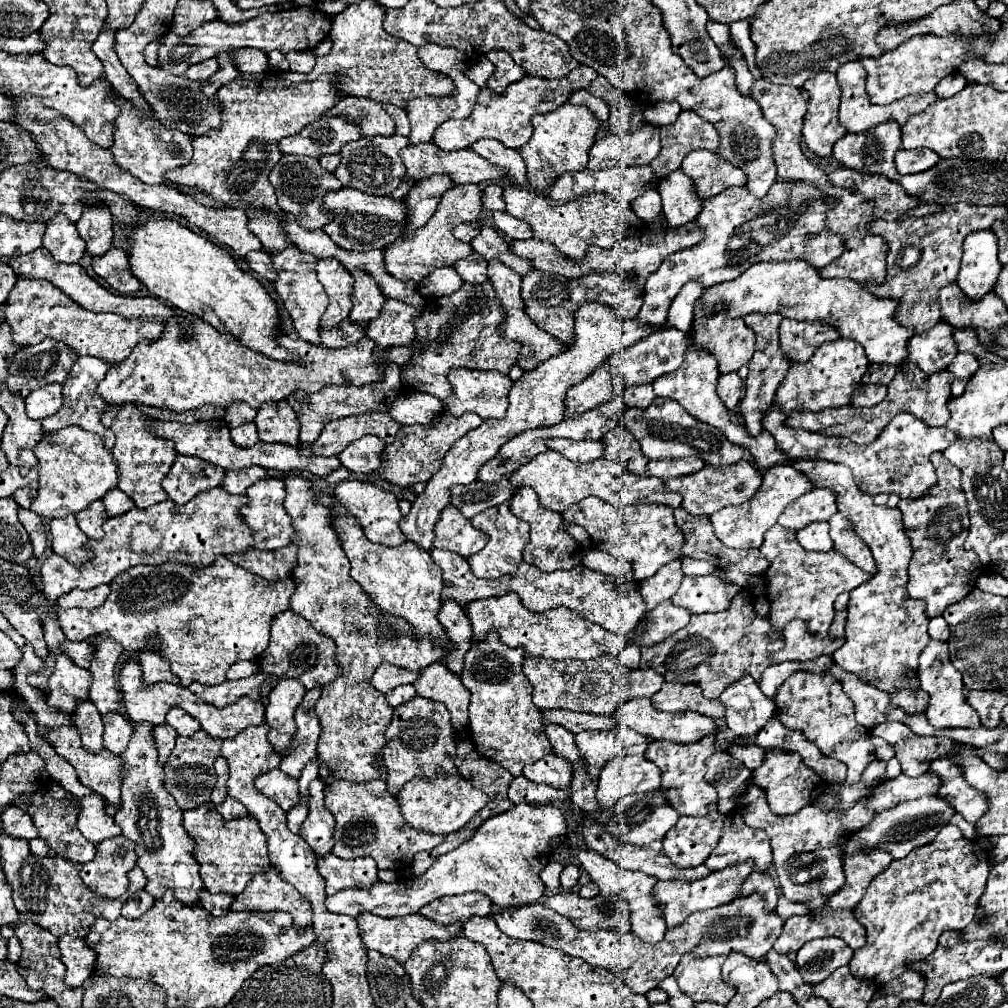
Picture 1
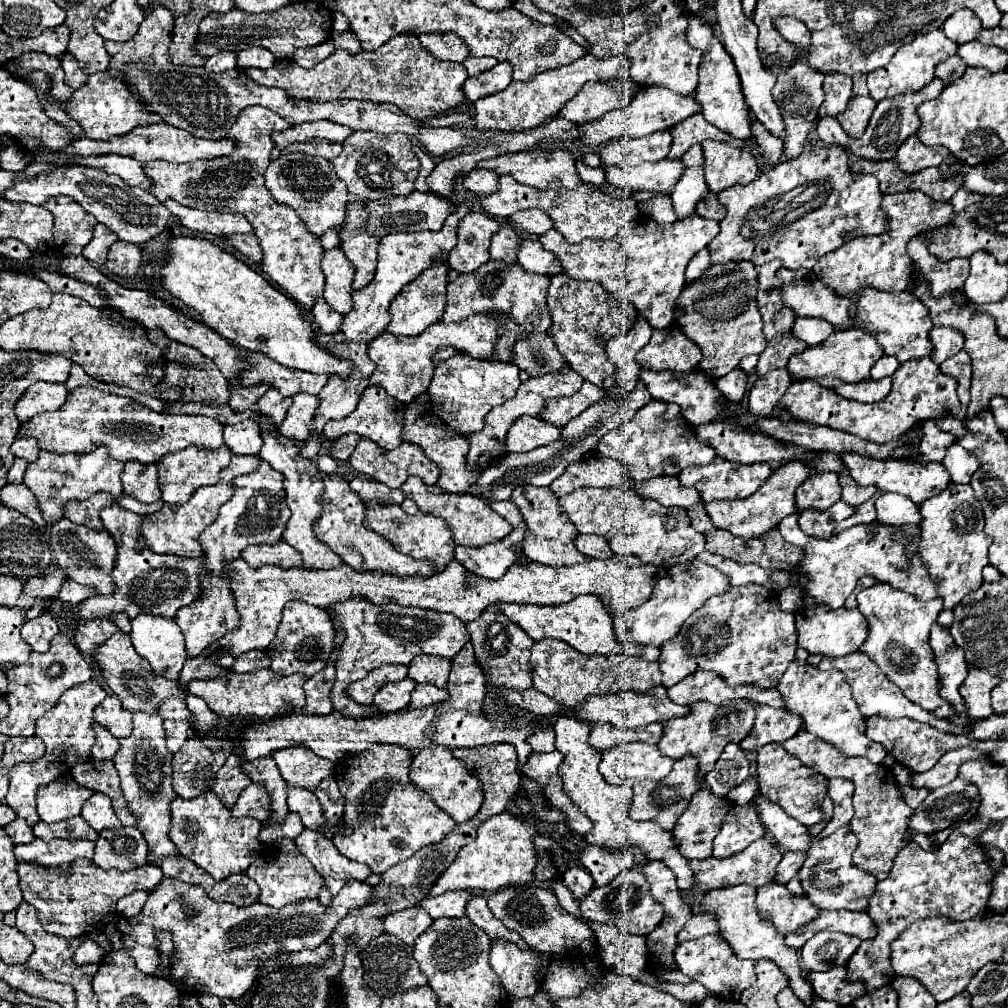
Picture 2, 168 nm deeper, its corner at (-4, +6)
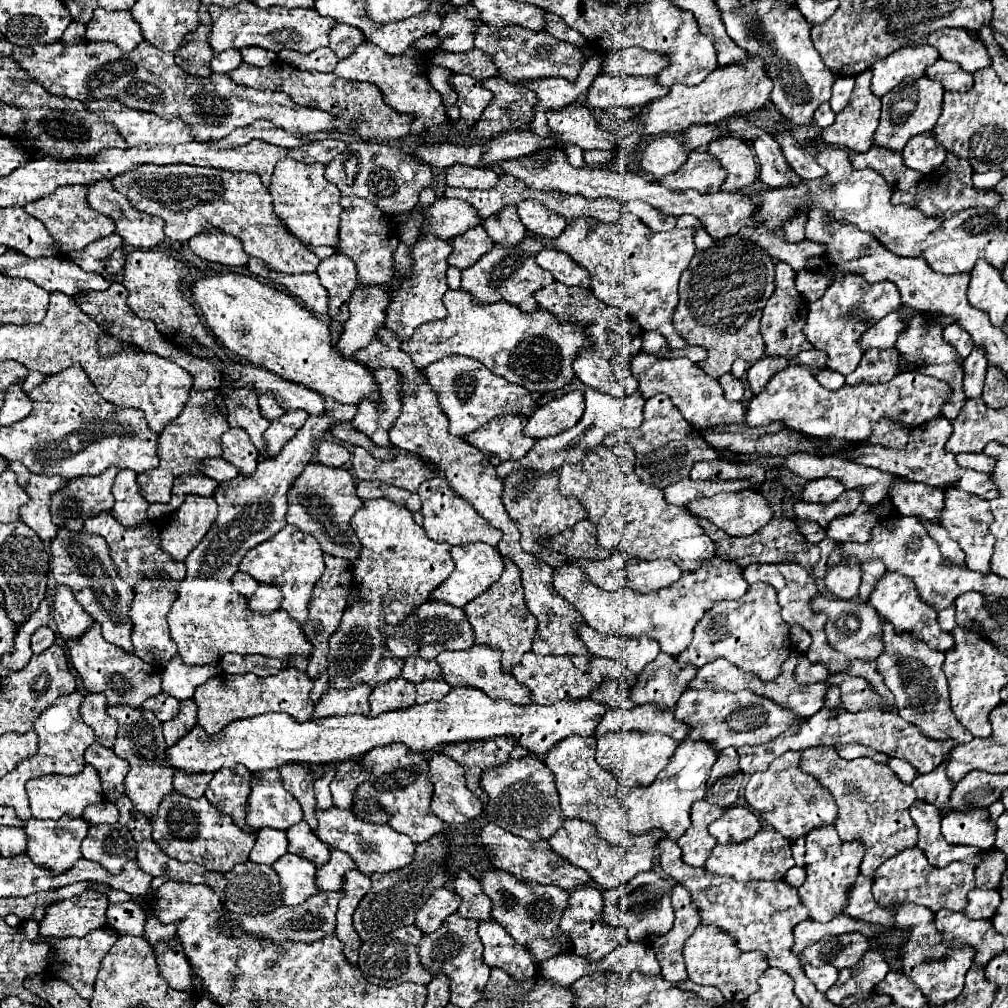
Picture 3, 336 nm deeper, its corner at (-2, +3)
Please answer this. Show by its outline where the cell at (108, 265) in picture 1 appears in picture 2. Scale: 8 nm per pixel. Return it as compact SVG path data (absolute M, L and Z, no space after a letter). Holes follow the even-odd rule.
M116 241L108 251L106 269L122 279L138 277L142 267L142 249L138 245L130 245L124 241Z

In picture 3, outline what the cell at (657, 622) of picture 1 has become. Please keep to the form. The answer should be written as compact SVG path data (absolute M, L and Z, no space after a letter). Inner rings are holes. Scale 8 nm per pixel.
M712 558L712 562L704 564L696 572L684 572L678 582L674 582L668 588L640 594L632 588L608 592L598 586L594 586L584 570L580 570L574 564L564 564L556 568L552 578L554 590L566 598L570 604L576 606L576 610L584 616L586 624L596 628L602 634L620 634L620 636L650 636L654 638L662 652L666 654L680 654L684 652L692 642L692 630L704 614L722 600L738 600L748 590L748 582L742 576L742 568L736 562Z

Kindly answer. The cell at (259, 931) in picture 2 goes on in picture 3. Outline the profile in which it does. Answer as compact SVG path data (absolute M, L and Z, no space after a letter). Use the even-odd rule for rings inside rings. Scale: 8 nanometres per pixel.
M320 892L310 896L306 902L302 902L300 906L282 906L270 914L262 914L262 916L238 916L232 914L234 920L238 920L240 928L244 932L262 936L262 938L270 938L272 942L316 942L320 938L324 938L326 934L334 934L336 922L336 908L338 908L338 900L342 898L342 892Z

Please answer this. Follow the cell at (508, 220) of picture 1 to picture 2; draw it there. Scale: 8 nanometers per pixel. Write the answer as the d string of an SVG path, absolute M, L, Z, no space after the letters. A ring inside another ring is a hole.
M528 209L528 211L518 211L510 217L512 225L520 229L526 235L542 235L552 229L552 219L538 209Z

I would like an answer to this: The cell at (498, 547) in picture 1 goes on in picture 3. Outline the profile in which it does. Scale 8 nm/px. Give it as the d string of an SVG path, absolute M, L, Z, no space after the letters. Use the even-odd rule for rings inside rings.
M468 544L468 546L452 546L450 548L452 560L456 564L454 572L444 580L444 584L440 588L436 588L430 598L438 600L438 602L446 602L452 606L466 606L470 600L474 600L476 596L480 596L482 592L486 592L502 574L504 570L504 562L502 556L496 548L484 548L484 544Z

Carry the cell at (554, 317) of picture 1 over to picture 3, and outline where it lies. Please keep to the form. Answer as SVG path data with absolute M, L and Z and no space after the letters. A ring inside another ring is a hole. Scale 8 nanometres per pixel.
M552 282L550 286L538 290L534 294L534 298L538 300L540 306L544 306L546 310L550 310L560 322L578 322L584 332L588 334L588 338L592 338L594 346L590 350L582 350L578 354L578 358L574 360L574 372L580 378L580 382L584 382L586 386L592 386L598 392L610 394L614 398L624 398L632 392L636 392L638 382L632 376L630 370L630 360L638 354L640 344L632 344L634 340L638 340L642 336L642 330L638 326L638 322L628 316L624 310L614 308L614 306L606 306L604 302L600 302L592 290L586 288L568 288L560 282Z

